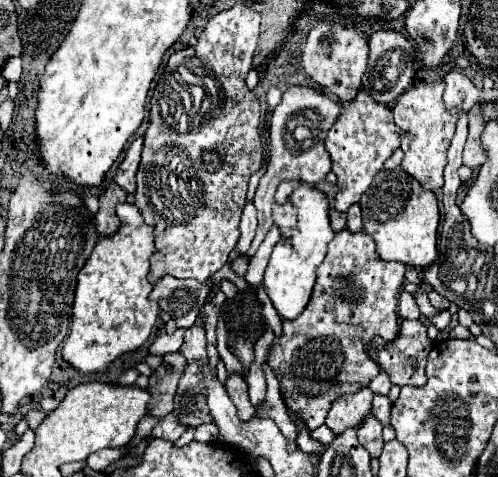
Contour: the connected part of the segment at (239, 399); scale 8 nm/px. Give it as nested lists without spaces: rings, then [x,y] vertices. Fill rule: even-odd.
[[[228,376],[228,382],[226,382],[226,392],[228,396],[232,398],[236,410],[238,410],[238,416],[242,418],[242,422],[248,422],[252,420],[256,408],[252,406],[250,398],[248,398],[248,384],[242,376]]]

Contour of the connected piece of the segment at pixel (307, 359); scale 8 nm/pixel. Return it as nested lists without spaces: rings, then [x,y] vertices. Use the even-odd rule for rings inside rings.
[[[342,230],[330,242],[328,254],[324,262],[318,266],[318,280],[308,306],[296,320],[282,324],[282,336],[274,344],[268,358],[268,366],[280,382],[280,394],[288,410],[296,418],[300,418],[310,430],[324,424],[326,414],[336,398],[366,388],[368,382],[380,374],[378,364],[366,352],[366,346],[376,336],[380,336],[386,342],[392,342],[396,338],[400,328],[398,298],[404,288],[404,272],[404,264],[380,260],[380,256],[374,250],[374,242],[366,232],[350,234],[348,230]]]

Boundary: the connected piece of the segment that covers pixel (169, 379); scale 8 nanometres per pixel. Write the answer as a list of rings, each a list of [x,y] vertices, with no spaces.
[[[172,352],[172,354],[164,356],[164,362],[150,376],[148,416],[154,416],[154,418],[160,420],[168,412],[172,412],[176,386],[178,386],[178,380],[180,380],[184,366],[186,366],[186,358],[180,352]]]

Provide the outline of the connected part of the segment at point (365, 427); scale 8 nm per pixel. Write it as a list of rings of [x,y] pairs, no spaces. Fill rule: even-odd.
[[[368,416],[360,424],[360,428],[358,428],[358,442],[368,450],[368,454],[372,458],[378,458],[380,456],[382,446],[384,446],[384,440],[382,440],[382,424],[374,416]]]

